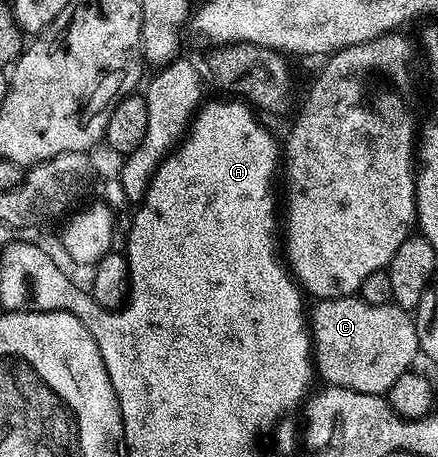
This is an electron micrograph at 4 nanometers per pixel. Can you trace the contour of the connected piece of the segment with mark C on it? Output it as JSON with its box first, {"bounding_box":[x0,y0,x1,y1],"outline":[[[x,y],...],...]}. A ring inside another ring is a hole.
{"bounding_box":[311,294,419,396],"outline":[[[354,294],[351,296],[340,296],[338,300],[317,300],[315,306],[317,306],[317,309],[314,310],[312,309],[311,312],[311,332],[312,335],[315,337],[315,370],[316,373],[321,376],[323,379],[325,379],[324,383],[326,385],[335,387],[335,388],[346,388],[347,390],[355,390],[359,394],[371,394],[372,396],[380,396],[382,394],[387,394],[391,390],[391,386],[395,386],[395,382],[399,378],[399,374],[403,374],[404,372],[410,371],[414,367],[413,364],[413,359],[418,359],[419,356],[419,338],[417,337],[417,321],[414,319],[412,315],[406,309],[404,308],[398,308],[396,304],[384,304],[383,306],[371,306],[370,304],[367,303],[366,300],[361,299],[360,295]]]}

